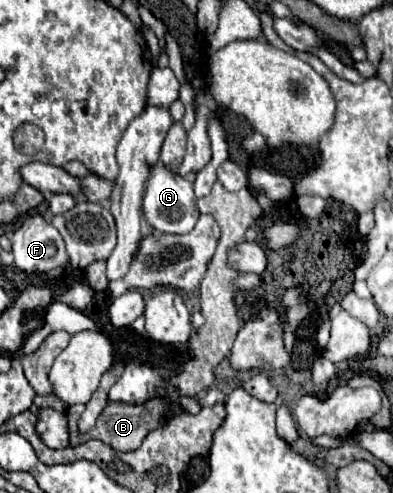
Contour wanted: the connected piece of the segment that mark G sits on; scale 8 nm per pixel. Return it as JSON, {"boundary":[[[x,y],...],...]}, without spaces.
{"boundary":[[[154,165],[150,171],[150,177],[146,181],[142,211],[144,211],[148,225],[160,233],[188,233],[194,229],[200,217],[200,211],[196,207],[196,195],[192,191],[192,183],[188,183],[180,175],[174,175],[164,165]]]}

